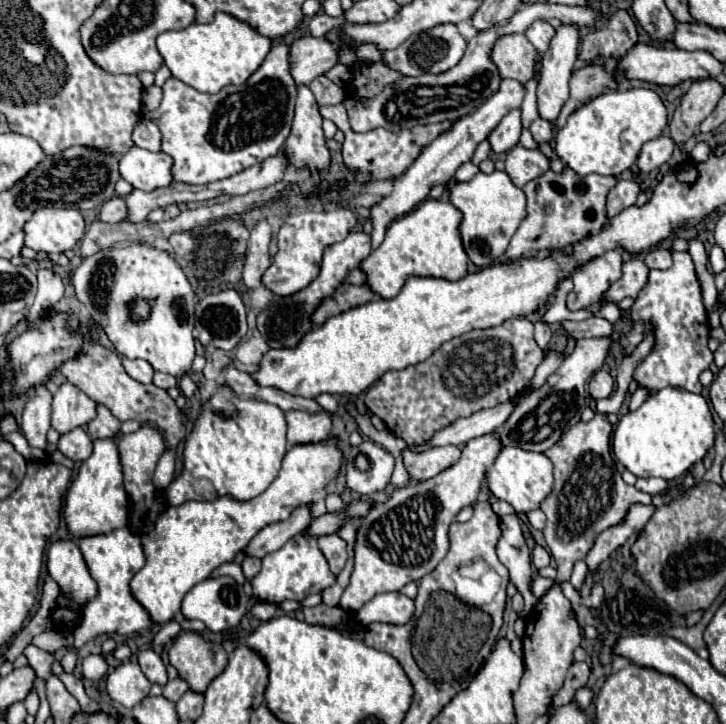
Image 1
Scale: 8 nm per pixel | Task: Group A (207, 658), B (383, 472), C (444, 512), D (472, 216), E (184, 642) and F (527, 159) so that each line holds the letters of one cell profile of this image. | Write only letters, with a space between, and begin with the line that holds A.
A E
B
C
D
F

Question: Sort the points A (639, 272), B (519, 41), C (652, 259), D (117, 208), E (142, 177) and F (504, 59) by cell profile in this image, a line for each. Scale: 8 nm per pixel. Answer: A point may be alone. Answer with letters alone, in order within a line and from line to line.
A
B F
C
D
E

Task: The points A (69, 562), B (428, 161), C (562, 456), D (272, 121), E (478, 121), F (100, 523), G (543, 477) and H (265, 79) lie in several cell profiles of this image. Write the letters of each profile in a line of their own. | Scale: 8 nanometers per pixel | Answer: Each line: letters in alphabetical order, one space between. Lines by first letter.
A
B E
C
D H
F
G

